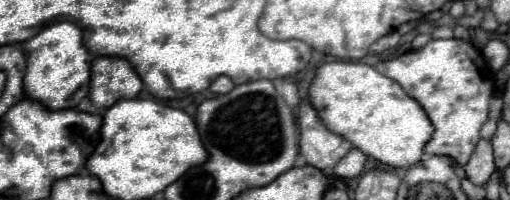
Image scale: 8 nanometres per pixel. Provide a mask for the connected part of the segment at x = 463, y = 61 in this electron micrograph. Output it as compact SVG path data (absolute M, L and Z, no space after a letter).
M431 39L419 51L415 49L397 59L377 63L377 71L395 79L405 89L405 93L409 93L413 99L417 99L425 107L435 127L433 139L427 143L425 151L431 155L447 155L455 159L457 165L465 165L479 141L479 129L489 117L489 99L493 95L493 81L487 75L487 65L483 63L479 49L461 39Z

